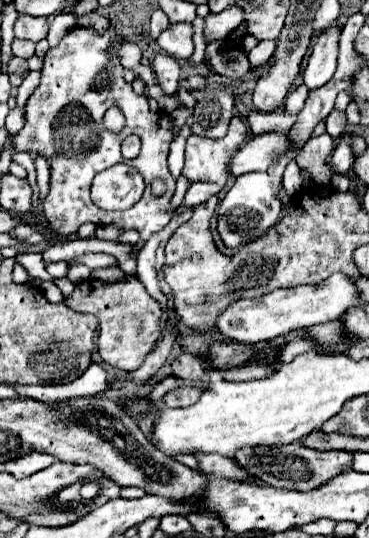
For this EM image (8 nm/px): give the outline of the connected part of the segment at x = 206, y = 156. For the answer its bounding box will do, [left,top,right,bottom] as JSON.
[182,117,248,185]

